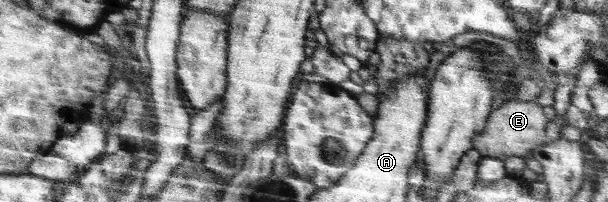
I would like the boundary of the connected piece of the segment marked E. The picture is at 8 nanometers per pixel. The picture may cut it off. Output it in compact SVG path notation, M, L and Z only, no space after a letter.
M513 99L501 105L490 114L490 120L482 133L474 139L474 147L482 157L507 158L507 156L528 157L533 149L546 143L545 128L550 120L543 113L543 106L535 101Z

